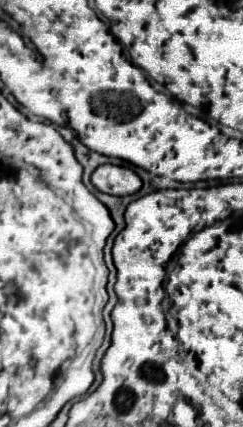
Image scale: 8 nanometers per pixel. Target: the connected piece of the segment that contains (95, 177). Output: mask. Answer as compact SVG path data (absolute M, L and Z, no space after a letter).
M101 164L91 174L91 182L97 190L113 196L127 196L135 194L141 188L141 178L125 166L115 164Z

